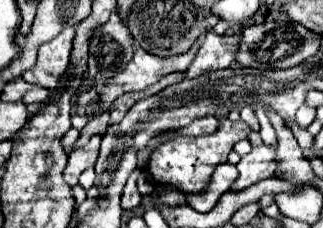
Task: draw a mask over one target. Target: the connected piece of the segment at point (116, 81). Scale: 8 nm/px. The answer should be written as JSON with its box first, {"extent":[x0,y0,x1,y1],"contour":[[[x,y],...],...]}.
{"extent":[99,38,201,104],"contour":[[[201,38],[191,46],[189,52],[179,54],[179,56],[169,56],[169,58],[151,56],[149,52],[143,52],[143,48],[137,48],[133,52],[133,58],[127,64],[127,68],[123,72],[119,72],[117,76],[105,80],[103,86],[99,86],[99,94],[103,94],[103,102],[111,104],[113,102],[111,96],[115,96],[115,92],[117,92],[117,96],[121,96],[125,92],[143,90],[143,88],[155,84],[159,78],[163,78],[169,72],[187,70],[195,58],[199,46],[201,46]]]}

